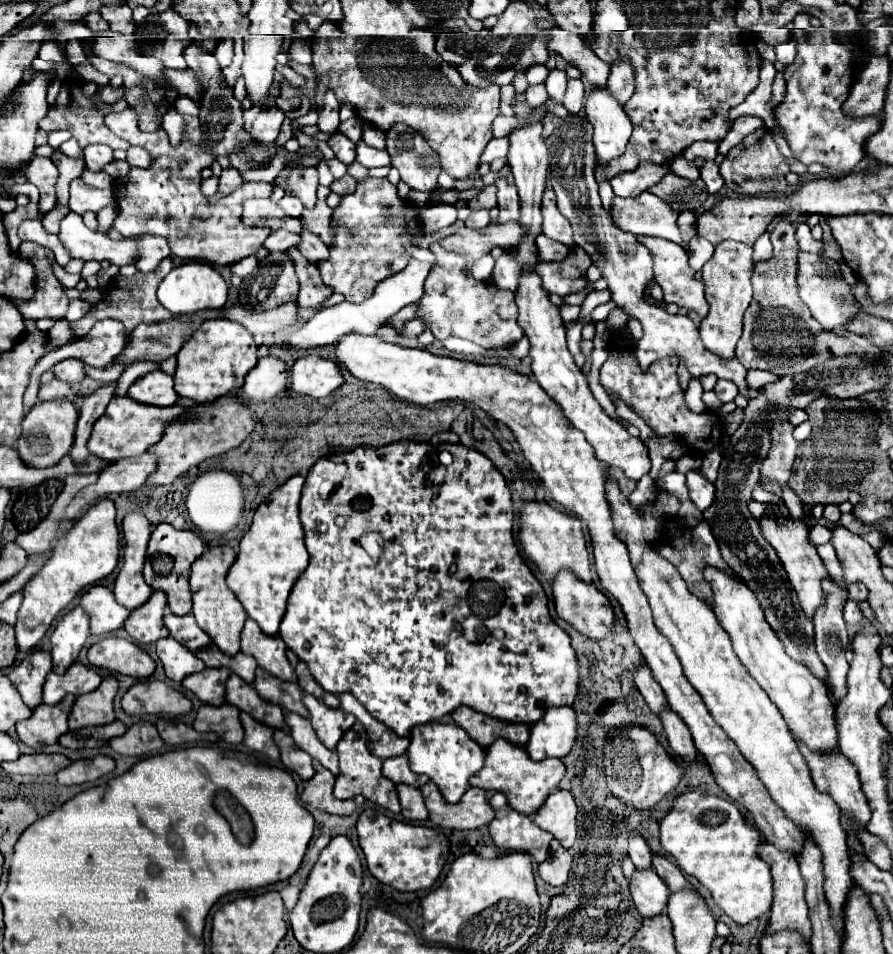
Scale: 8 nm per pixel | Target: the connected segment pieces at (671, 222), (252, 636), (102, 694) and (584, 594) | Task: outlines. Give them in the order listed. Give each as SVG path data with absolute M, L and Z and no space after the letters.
M644 191L638 197L614 197L610 209L614 219L618 211L618 227L636 237L662 237L678 245L684 245L680 229L676 225L678 215L670 209L666 201L662 201L656 195L650 195L648 191Z
M246 619L246 625L242 629L240 651L252 655L258 661L258 665L270 675L286 681L294 679L294 669L286 659L284 641L280 637L270 637L262 633L258 623L254 623L252 619Z
M106 675L96 691L78 697L70 713L70 729L76 731L82 727L98 727L112 723L116 719L114 717L116 691L118 691L116 677Z
M560 571L552 581L552 591L554 591L554 603L556 603L558 617L562 617L566 623L570 623L576 631L580 631L582 635L592 637L592 639L604 639L612 633L614 613L612 613L610 601L592 583L582 583L582 579L578 579L574 575L574 571Z

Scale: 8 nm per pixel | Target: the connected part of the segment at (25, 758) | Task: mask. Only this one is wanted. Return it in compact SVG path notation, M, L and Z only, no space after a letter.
M20 755L16 761L2 763L2 769L18 775L56 775L70 763L72 761L64 755Z

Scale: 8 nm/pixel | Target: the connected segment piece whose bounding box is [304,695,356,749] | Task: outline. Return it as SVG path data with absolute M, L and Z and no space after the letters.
M312 695L304 697L304 705L310 711L312 727L318 735L318 739L328 747L334 749L340 737L346 733L346 729L356 721L352 715L344 713L342 709L330 709L322 701L318 701Z

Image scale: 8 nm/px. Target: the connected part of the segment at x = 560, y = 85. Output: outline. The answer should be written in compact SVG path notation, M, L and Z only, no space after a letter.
M560 69L550 71L550 75L548 75L546 83L544 83L546 89L548 89L548 95L562 103L564 91L566 91L566 81L568 81L568 79L566 79L566 73L564 73L564 71L560 71Z

